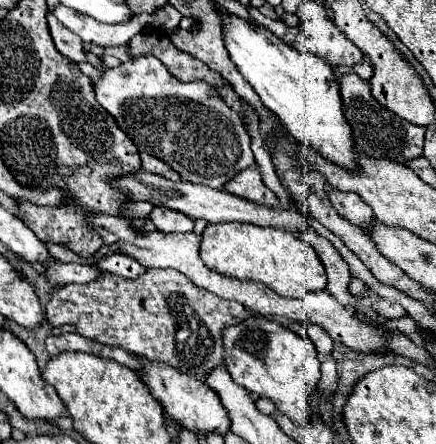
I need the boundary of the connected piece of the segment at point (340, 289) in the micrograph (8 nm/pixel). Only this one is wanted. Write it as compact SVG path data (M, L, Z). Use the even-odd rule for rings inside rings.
M311 227L305 229L305 233L299 233L301 239L305 239L307 243L311 243L319 255L319 259L323 261L325 265L325 271L327 271L327 291L331 297L335 297L339 303L343 305L351 305L351 307L357 307L361 297L355 297L349 293L349 281L351 281L351 273L349 273L349 267L347 263L343 261L343 257L335 251L335 247L325 239L321 237L319 233L315 233Z

